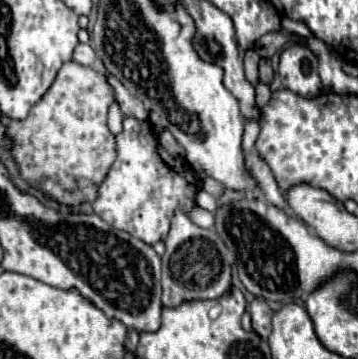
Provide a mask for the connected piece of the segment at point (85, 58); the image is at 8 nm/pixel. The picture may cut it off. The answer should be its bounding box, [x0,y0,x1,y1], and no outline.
[73,42,95,66]

